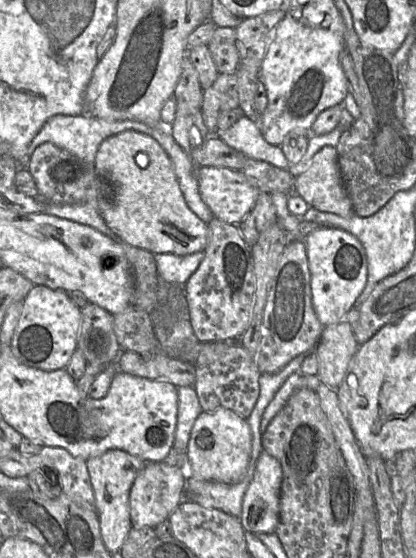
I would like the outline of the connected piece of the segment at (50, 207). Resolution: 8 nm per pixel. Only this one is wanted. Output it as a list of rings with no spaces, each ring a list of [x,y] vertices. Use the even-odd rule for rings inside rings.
[[[47,203],[43,213],[89,226],[116,240],[120,238],[106,225],[100,211],[91,205]]]

